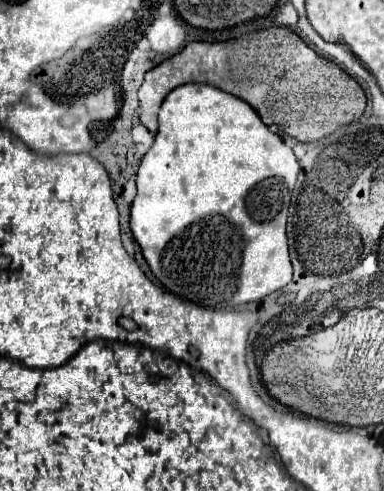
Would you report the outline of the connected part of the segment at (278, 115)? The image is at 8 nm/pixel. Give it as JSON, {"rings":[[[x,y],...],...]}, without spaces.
{"rings":[[[269,27],[223,43],[189,43],[181,53],[151,71],[139,89],[141,123],[155,133],[163,99],[179,85],[205,83],[249,103],[265,125],[277,125],[297,141],[319,141],[341,125],[349,125],[365,111],[361,85],[343,69],[317,55],[291,29]]]}

